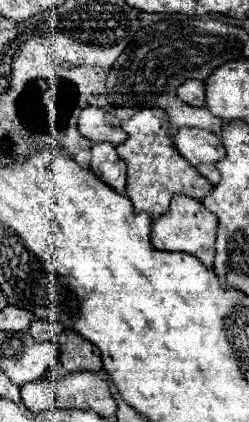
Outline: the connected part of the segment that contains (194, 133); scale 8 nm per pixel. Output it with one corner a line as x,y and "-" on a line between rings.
196,127
178,129
172,135
172,141
178,153
192,165
216,163
226,155
220,139
206,129
196,129

